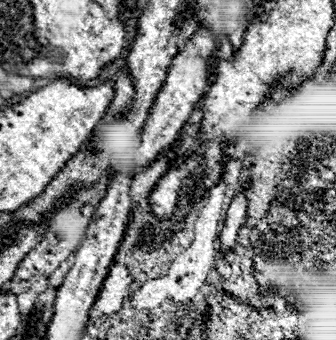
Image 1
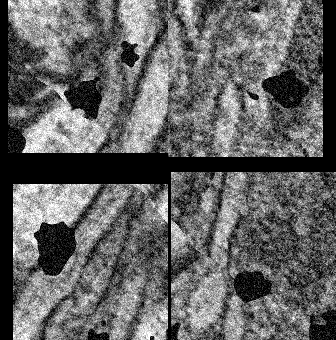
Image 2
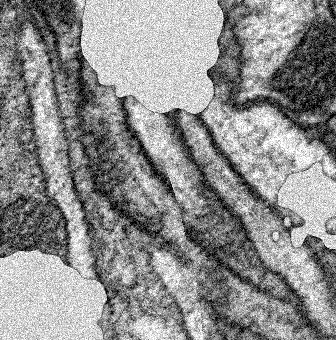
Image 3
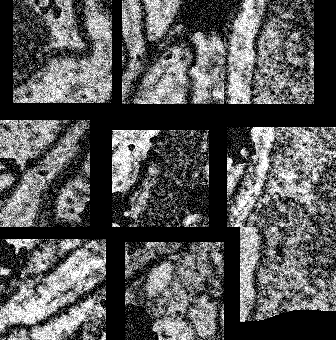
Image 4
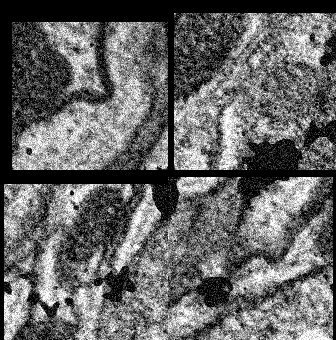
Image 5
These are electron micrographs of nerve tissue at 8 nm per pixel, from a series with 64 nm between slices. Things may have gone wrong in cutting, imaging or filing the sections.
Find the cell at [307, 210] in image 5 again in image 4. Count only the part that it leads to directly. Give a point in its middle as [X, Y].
[160, 99]

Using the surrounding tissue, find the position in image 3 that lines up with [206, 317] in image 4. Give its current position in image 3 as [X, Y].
[121, 311]

